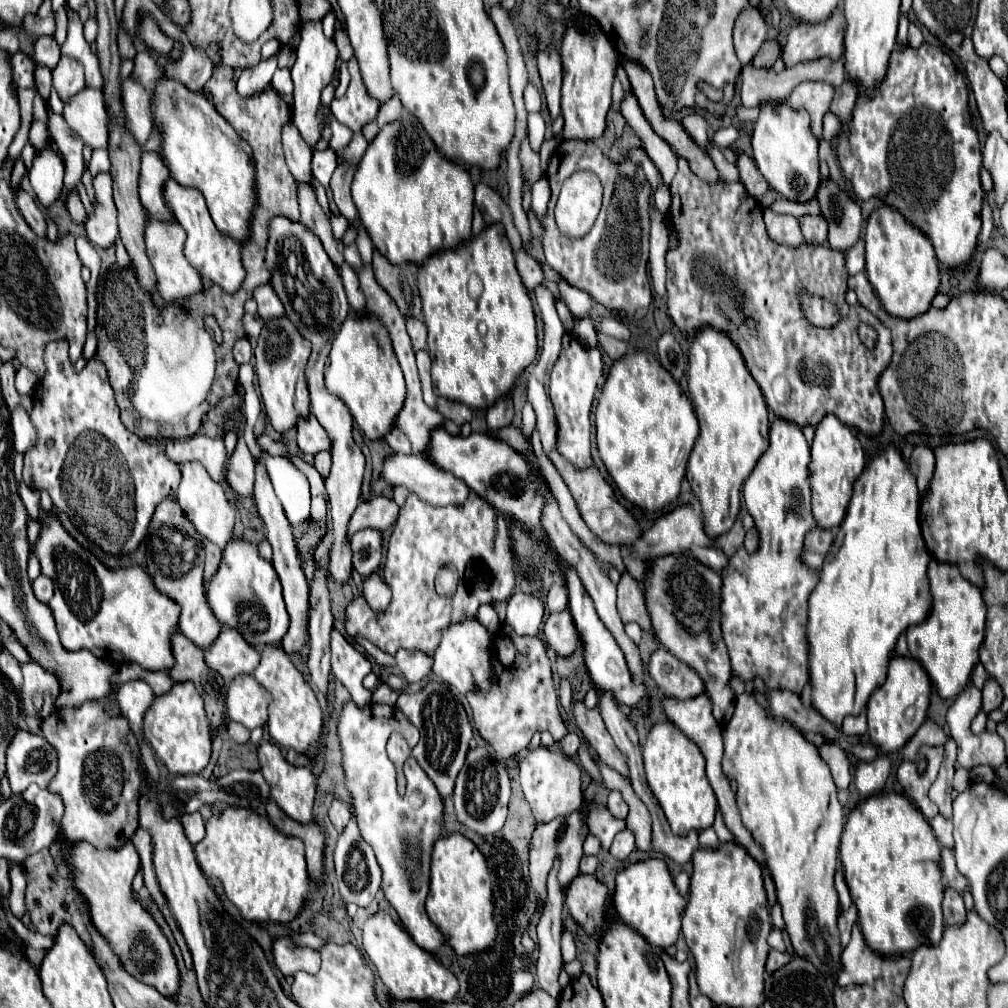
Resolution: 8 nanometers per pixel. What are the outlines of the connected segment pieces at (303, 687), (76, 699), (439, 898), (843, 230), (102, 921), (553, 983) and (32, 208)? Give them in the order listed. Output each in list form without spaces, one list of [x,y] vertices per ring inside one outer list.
[[[263,646],[259,666],[253,670],[253,678],[269,692],[269,734],[275,744],[283,748],[293,748],[301,754],[309,754],[309,748],[317,742],[323,728],[323,712],[319,700],[311,686],[305,682],[303,674],[295,668],[291,658],[281,650],[281,646]]]
[[[63,646],[59,648],[61,648],[61,658],[53,660],[49,656],[49,660],[37,660],[43,668],[53,672],[61,680],[61,696],[55,702],[57,708],[71,708],[71,706],[77,708],[77,706],[83,706],[83,702],[87,700],[109,700],[111,696],[115,696],[115,684],[111,682],[111,678],[119,674],[119,668],[115,664],[103,662],[89,650],[67,652]]]
[[[459,832],[441,836],[431,854],[431,886],[427,914],[441,928],[457,954],[481,952],[493,944],[497,926],[493,922],[493,892],[485,856],[477,846]]]
[[[831,178],[821,180],[815,198],[821,216],[829,222],[829,246],[839,252],[851,250],[861,238],[863,214],[859,204]]]
[[[81,842],[81,846],[69,848],[67,860],[73,866],[73,878],[77,880],[77,888],[89,904],[93,926],[107,940],[111,940],[113,948],[121,956],[121,962],[125,962],[125,968],[129,968],[131,974],[137,972],[143,982],[149,982],[167,998],[177,996],[181,976],[171,946],[151,914],[143,910],[141,904],[135,900],[131,890],[133,878],[141,870],[141,858],[137,848],[127,842],[125,850],[97,850],[95,846]]]
[[[555,860],[553,870],[547,878],[547,902],[537,924],[539,936],[539,958],[537,958],[537,980],[539,986],[553,998],[559,998],[561,986],[557,976],[561,972],[561,934],[563,934],[563,890],[557,880],[561,860]]]
[[[17,188],[17,190],[15,190],[15,200],[17,200],[19,212],[23,214],[25,222],[27,222],[39,236],[45,236],[45,216],[41,214],[39,206],[35,204],[35,200],[33,200],[23,188]]]

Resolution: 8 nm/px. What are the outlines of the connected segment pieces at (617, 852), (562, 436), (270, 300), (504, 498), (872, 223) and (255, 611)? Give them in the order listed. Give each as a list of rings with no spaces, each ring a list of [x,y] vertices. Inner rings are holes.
[[[627,828],[627,830],[623,830],[621,834],[617,834],[617,838],[613,840],[613,844],[611,844],[611,856],[615,858],[615,860],[625,860],[629,854],[631,854],[631,850],[635,848],[635,838],[633,838],[633,834],[631,834],[631,830]]]
[[[565,334],[561,356],[551,370],[549,388],[551,388],[551,402],[555,406],[555,416],[559,422],[557,450],[567,462],[571,462],[579,470],[593,466],[591,440],[589,440],[589,434],[591,434],[589,414],[591,414],[591,404],[593,404],[601,374],[603,374],[603,362],[601,362],[599,348],[581,346],[581,342],[577,342],[573,334]]]
[[[265,284],[265,286],[257,288],[257,290],[253,292],[253,298],[255,298],[257,306],[259,306],[259,316],[261,316],[263,320],[275,318],[275,316],[281,316],[281,314],[283,314],[283,304],[279,302],[279,298],[277,298],[277,294],[273,292],[271,284]]]
[[[435,428],[431,430],[427,458],[437,468],[451,472],[455,478],[463,480],[497,512],[505,516],[513,516],[527,532],[531,532],[539,540],[545,540],[545,532],[539,520],[541,506],[543,506],[543,482],[537,482],[533,478],[533,472],[525,462],[525,454],[513,450],[511,446],[505,446],[505,442],[497,442],[489,434],[473,432],[471,436],[461,438],[461,436],[447,434],[443,428]]]
[[[881,206],[871,212],[863,238],[867,260],[865,272],[883,308],[893,316],[907,320],[925,314],[939,288],[939,266],[929,238],[891,206]]]
[[[233,538],[223,550],[223,560],[207,584],[207,602],[217,620],[235,628],[251,646],[279,644],[289,628],[289,614],[283,602],[283,590],[273,566],[261,558],[253,542]]]

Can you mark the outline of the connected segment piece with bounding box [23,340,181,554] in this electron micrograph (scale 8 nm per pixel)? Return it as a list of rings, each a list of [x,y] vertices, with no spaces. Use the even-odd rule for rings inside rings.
[[[53,340],[49,346],[45,346],[47,374],[37,386],[31,412],[37,442],[25,454],[23,480],[35,480],[37,488],[45,488],[55,508],[59,512],[65,512],[73,524],[105,552],[129,554],[147,536],[155,508],[165,498],[175,496],[181,482],[181,470],[175,462],[169,462],[169,458],[155,444],[131,434],[125,428],[121,422],[119,406],[115,402],[115,392],[109,384],[107,370],[97,360],[97,356],[77,374],[69,362],[67,350],[69,344],[65,340]]]

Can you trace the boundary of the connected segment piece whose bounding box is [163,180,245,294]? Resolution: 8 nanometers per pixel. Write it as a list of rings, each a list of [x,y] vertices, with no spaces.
[[[169,180],[165,184],[163,198],[165,198],[165,204],[169,206],[169,210],[173,212],[175,220],[187,232],[187,242],[185,242],[185,258],[187,258],[187,262],[201,274],[203,280],[209,280],[209,282],[221,286],[227,294],[237,292],[241,282],[245,280],[241,246],[239,246],[237,240],[233,240],[229,236],[223,236],[215,228],[215,224],[213,224],[213,220],[211,220],[211,216],[207,212],[207,206],[205,206],[205,198],[197,190],[183,188],[173,180]]]

